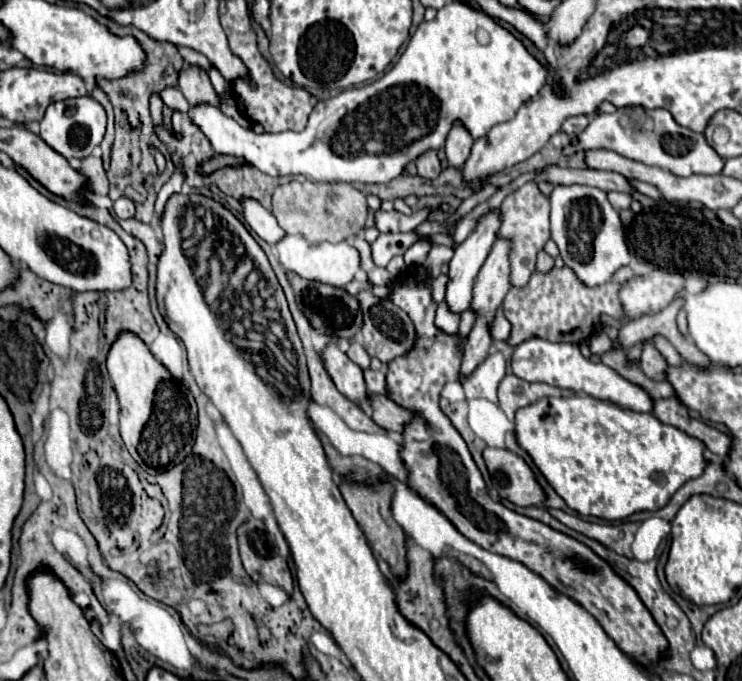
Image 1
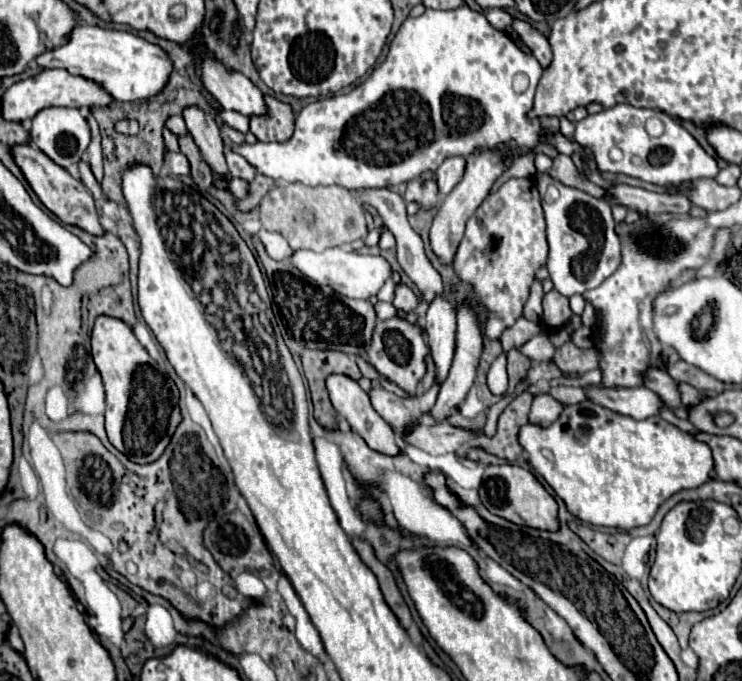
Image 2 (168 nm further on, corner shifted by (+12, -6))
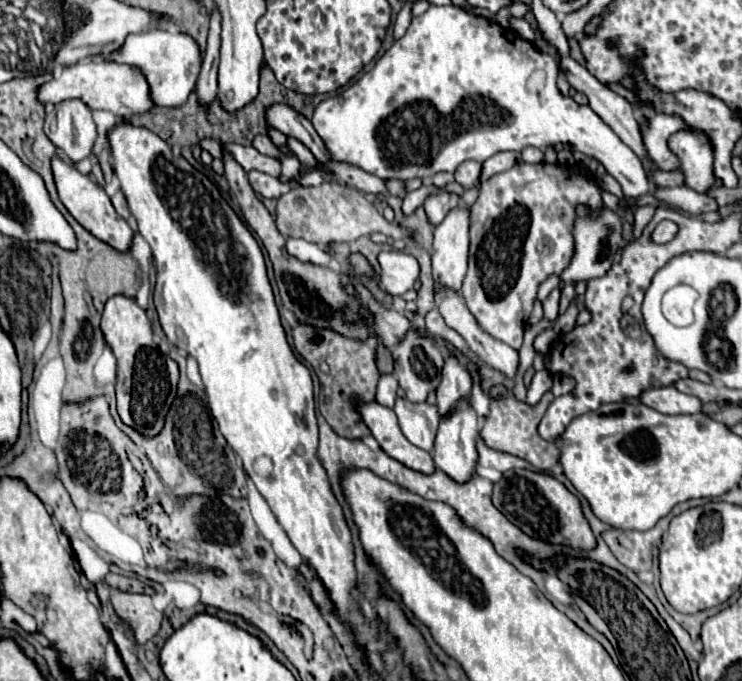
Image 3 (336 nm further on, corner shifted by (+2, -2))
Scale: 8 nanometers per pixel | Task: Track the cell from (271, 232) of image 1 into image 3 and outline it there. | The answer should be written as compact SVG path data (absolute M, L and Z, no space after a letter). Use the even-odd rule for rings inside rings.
M290 238L286 242L286 248L292 256L296 256L300 262L310 262L310 264L318 264L318 266L328 266L328 262L332 260L332 256L320 248L314 242L306 242L306 240L296 240Z

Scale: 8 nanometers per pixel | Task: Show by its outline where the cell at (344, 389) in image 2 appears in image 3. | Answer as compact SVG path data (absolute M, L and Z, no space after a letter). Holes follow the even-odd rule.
M370 402L366 406L360 406L360 414L372 436L378 440L378 444L388 456L422 474L432 474L436 470L432 456L426 450L408 442L408 438L402 434L392 408L380 406L378 402Z

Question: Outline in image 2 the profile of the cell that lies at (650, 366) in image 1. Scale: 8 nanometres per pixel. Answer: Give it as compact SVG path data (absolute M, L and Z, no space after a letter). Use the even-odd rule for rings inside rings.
M650 366L644 372L644 386L650 388L654 394L658 394L668 408L674 410L680 406L680 392L676 388L676 382L670 378L670 374L664 368Z

